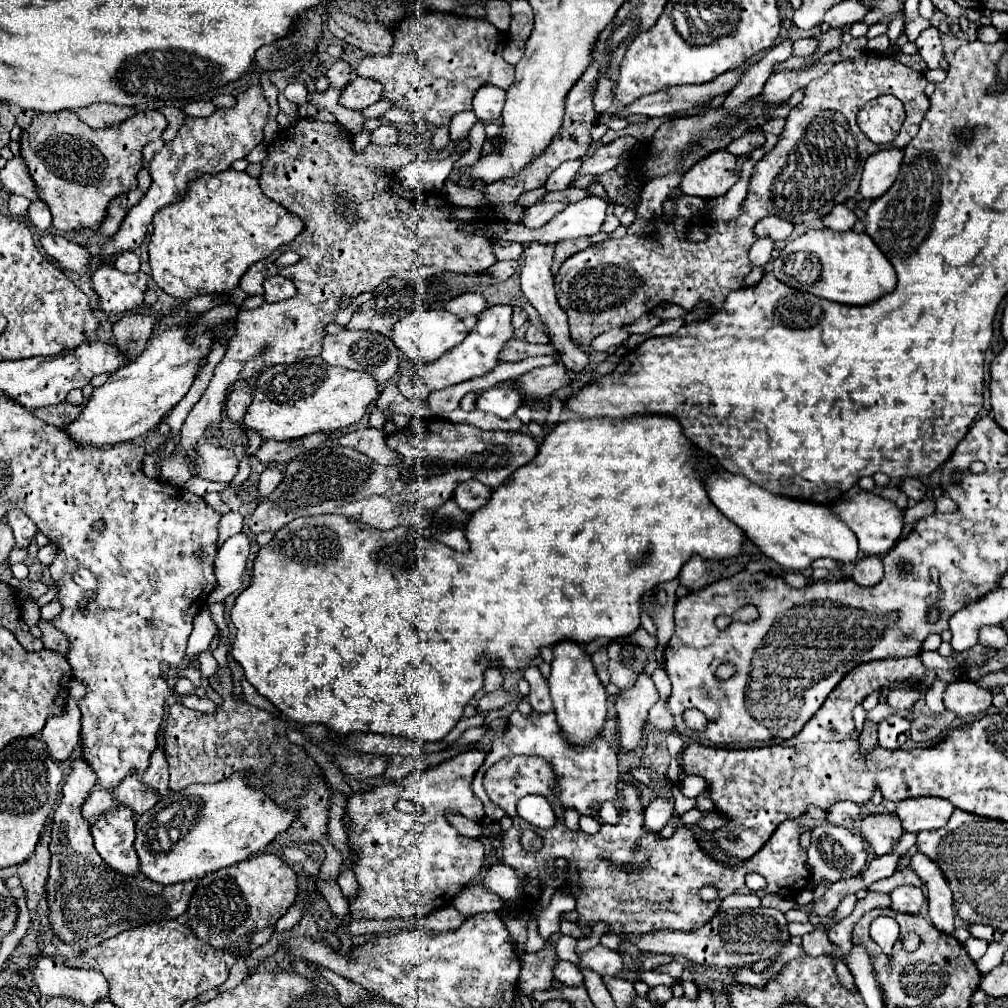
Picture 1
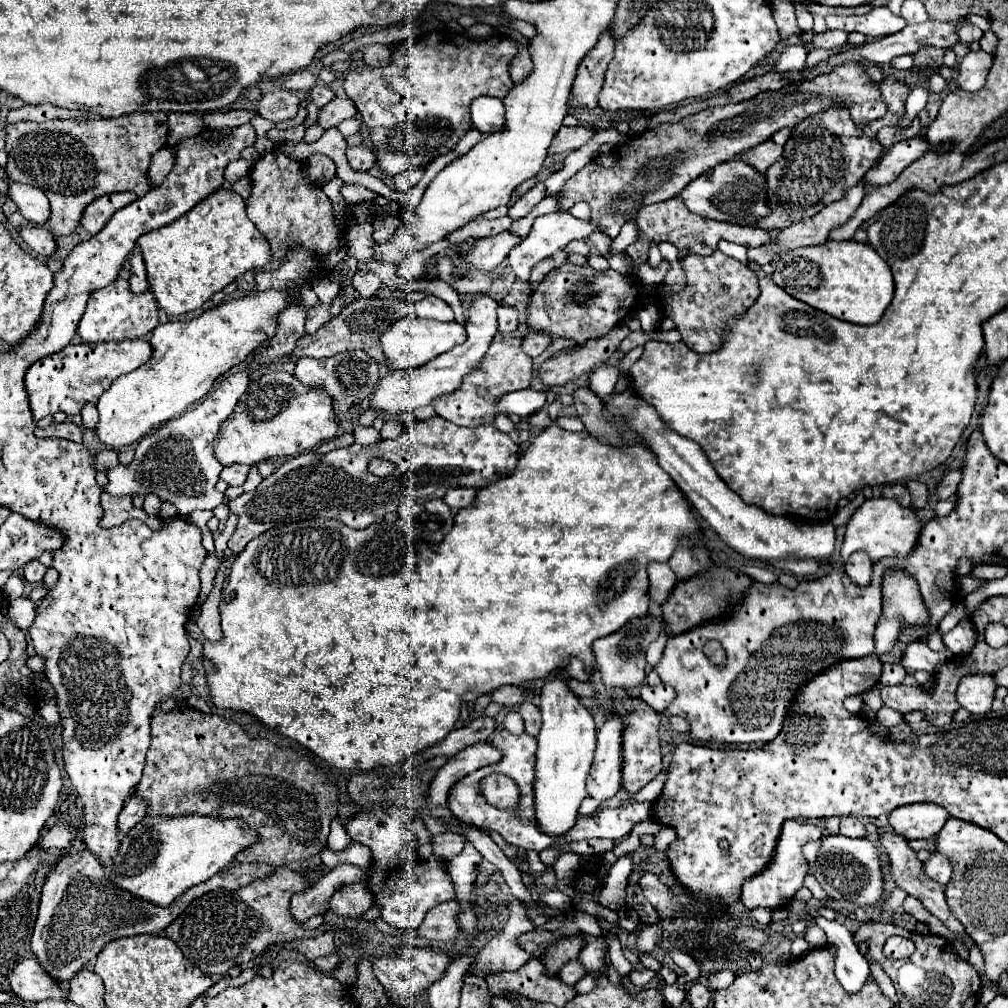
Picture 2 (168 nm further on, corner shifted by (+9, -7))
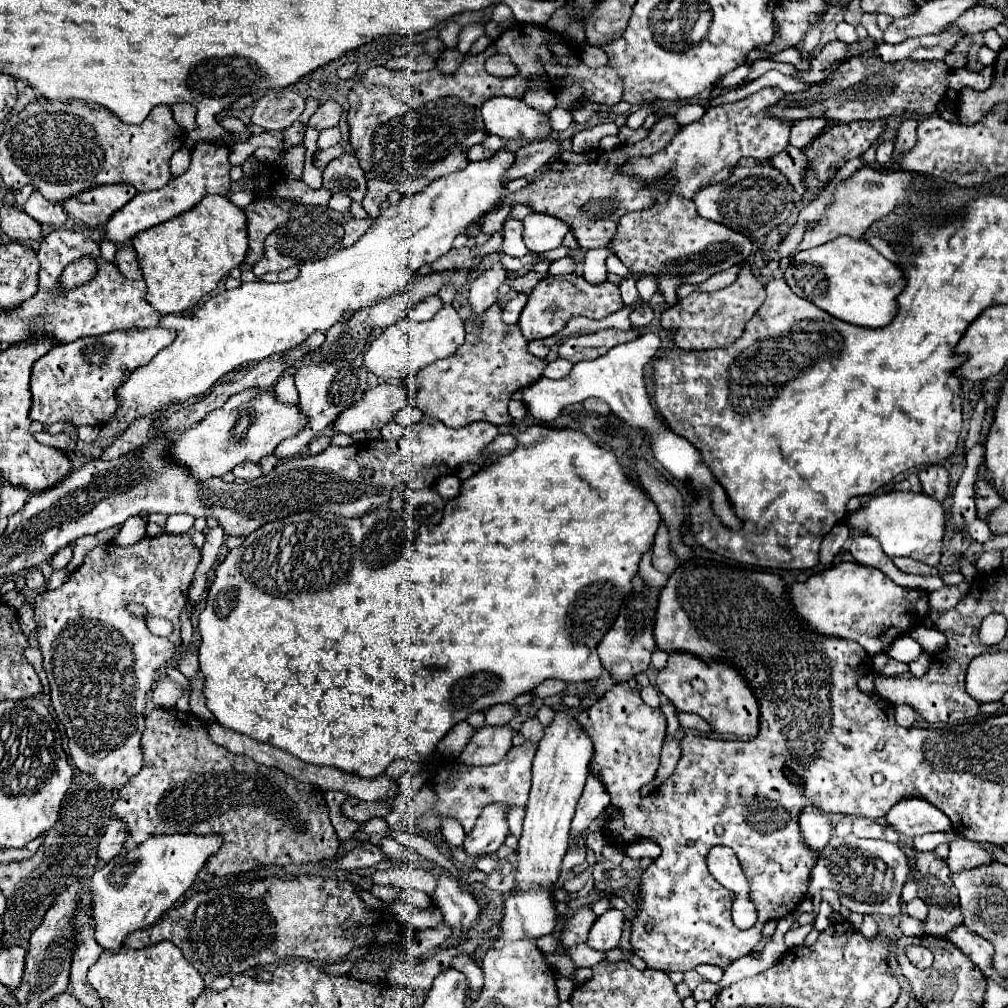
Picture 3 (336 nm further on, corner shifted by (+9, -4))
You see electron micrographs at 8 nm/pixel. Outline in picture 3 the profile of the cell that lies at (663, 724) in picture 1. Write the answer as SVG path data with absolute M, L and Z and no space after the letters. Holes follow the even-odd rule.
M677 714L677 718L679 718L679 724L683 728L697 730L697 732L709 732L711 730L711 726L701 716L695 716L695 714Z

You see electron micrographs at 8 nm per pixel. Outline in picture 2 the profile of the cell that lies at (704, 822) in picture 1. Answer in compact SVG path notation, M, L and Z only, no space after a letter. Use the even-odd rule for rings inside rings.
M661 827L653 837L655 837L653 849L657 849L657 851L665 851L665 849L669 847L669 843L675 841L677 833L675 833L675 829L671 829L671 827Z

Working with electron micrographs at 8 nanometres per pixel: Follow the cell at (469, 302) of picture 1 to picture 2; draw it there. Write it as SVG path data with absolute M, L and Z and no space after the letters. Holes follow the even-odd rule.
M427 295L423 301L417 301L415 303L415 315L421 317L421 319L435 319L435 321L453 321L453 311L451 307L433 297L433 295Z

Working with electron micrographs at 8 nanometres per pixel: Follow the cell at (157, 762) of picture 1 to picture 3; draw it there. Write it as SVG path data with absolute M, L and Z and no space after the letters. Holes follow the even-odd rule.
M119 818L109 820L109 826L99 842L99 856L103 862L109 862L111 858L115 858L117 854L123 852L123 848L125 848L123 844L127 840L127 834L129 834L129 830L123 820L119 820Z

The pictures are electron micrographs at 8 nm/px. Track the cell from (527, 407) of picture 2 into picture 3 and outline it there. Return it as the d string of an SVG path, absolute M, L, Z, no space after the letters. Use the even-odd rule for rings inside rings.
M641 334L637 340L629 342L629 344L621 344L611 348L607 354L595 358L595 360L587 360L587 362L579 362L577 366L573 366L571 374L563 380L549 380L549 378L541 378L535 384L531 384L529 388L523 388L523 404L527 406L527 410L541 422L551 422L559 416L559 412L575 402L583 402L591 396L601 398L603 402L609 404L611 414L615 414L623 424L643 430L645 438L649 442L649 448L655 456L655 460L677 480L687 482L695 492L705 492L705 488L709 490L711 496L711 508L715 512L715 516L733 530L741 528L741 518L735 516L735 510L723 490L723 486L713 478L713 472L709 468L705 468L705 462L701 458L701 450L695 448L689 440L685 440L683 436L675 434L657 414L657 410L651 406L647 388L645 388L645 378L643 378L643 368L647 362L651 362L651 358L655 358L657 350L661 348L661 338L657 334Z

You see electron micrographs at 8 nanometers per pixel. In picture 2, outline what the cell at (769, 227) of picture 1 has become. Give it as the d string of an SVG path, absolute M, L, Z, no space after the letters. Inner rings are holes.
M681 197L675 199L667 199L665 203L653 203L649 207L641 207L641 211L635 217L635 223L639 227L639 237L635 243L631 243L627 247L627 255L635 261L635 263L645 263L647 255L649 255L649 245L651 243L673 243L677 249L685 249L687 255L695 253L695 255L711 255L717 249L717 241L725 239L737 245L745 245L745 247L761 247L765 243L769 243L769 233L757 227L741 227L741 225L731 225L731 223L719 223L719 221L709 221L703 219L699 215L693 215Z

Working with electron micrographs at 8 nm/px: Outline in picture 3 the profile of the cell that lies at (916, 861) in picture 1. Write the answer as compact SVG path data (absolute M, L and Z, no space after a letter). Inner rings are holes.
M959 838L957 842L953 842L949 846L947 866L955 874L955 872L963 872L967 868L973 868L977 864L987 864L991 860L993 860L991 854L987 854L985 850L981 850L977 842L969 842L965 838Z

